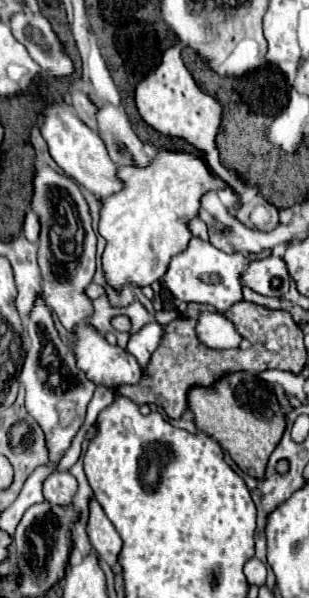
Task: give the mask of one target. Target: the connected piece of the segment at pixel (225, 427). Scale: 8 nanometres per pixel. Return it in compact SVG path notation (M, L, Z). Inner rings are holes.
M255 372L227 374L213 388L193 388L189 392L189 410L195 414L197 428L213 436L245 474L257 480L265 478L269 456L287 428L285 412L267 382Z

